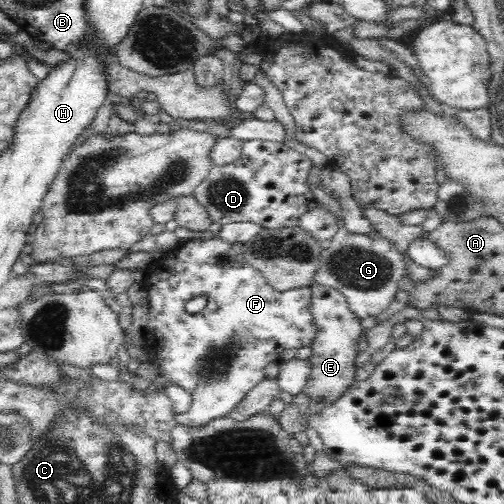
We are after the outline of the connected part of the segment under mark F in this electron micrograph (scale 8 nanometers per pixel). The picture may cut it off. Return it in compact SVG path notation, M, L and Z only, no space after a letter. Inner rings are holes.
M218 236L183 241L156 257L146 271L144 289L150 304L147 322L149 359L156 364L162 378L182 387L191 396L189 409L177 412L175 420L179 427L200 429L211 421L229 417L244 396L266 378L264 368L267 364L281 361L284 350L310 346L315 335L310 314L310 288L277 292L244 259L240 243L227 242ZM196 296L204 296L207 305L198 314L188 314L186 304Z

